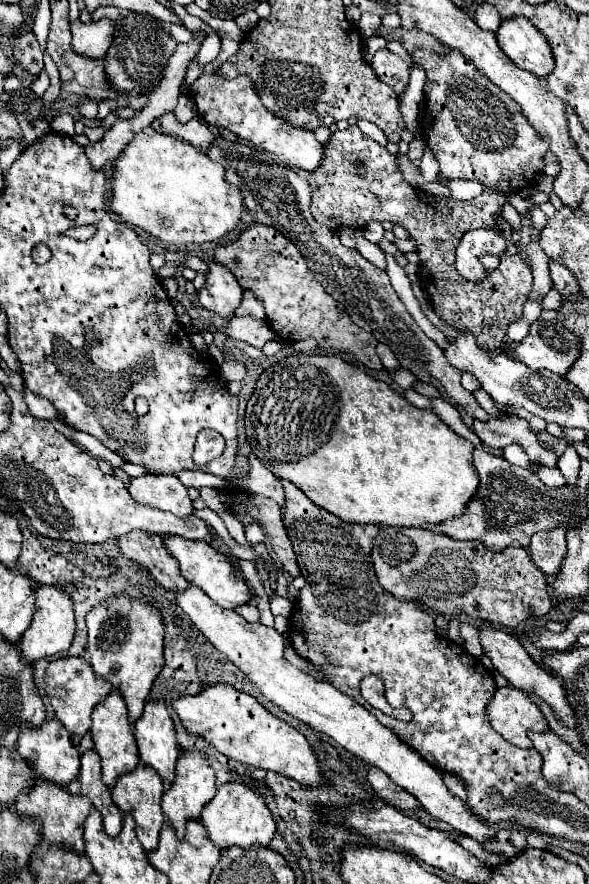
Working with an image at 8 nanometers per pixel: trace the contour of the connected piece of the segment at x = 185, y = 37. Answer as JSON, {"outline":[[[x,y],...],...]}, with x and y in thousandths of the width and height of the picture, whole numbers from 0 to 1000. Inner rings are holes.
{"outline":[[[290,27],[287,38],[294,41],[302,49],[316,49],[323,44],[331,43],[331,37],[323,36],[312,29]]]}

